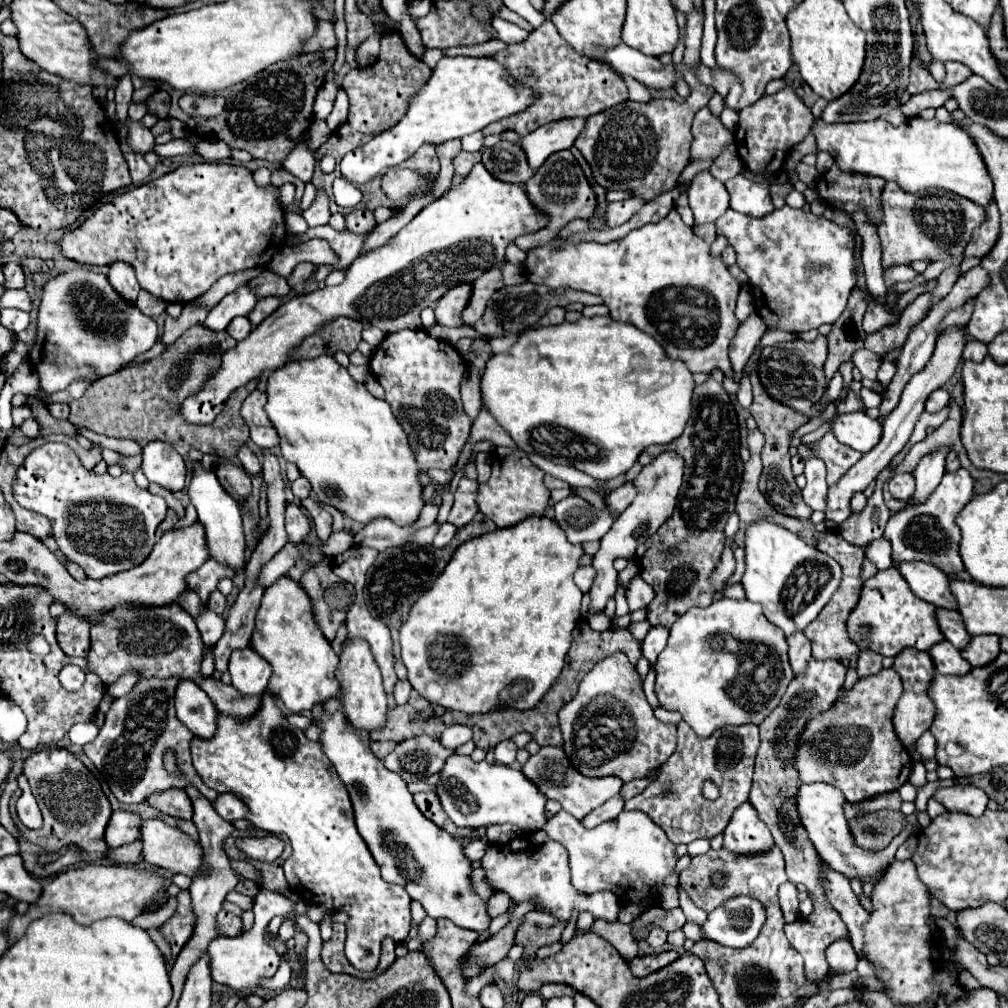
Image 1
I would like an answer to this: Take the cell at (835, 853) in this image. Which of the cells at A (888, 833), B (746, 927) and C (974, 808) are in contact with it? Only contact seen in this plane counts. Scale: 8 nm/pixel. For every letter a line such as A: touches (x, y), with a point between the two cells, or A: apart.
A: touches (868, 850)
B: apart
C: touches (943, 787)

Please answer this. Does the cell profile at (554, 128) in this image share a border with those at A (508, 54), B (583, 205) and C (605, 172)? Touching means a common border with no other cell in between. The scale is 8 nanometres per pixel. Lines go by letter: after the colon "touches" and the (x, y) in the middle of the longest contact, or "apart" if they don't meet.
A: touches (554, 121)
B: touches (550, 155)
C: touches (582, 132)

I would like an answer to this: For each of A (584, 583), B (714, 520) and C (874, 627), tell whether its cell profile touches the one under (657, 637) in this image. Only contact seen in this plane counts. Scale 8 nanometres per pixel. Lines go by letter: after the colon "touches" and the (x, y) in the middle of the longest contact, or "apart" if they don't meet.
A: apart
B: touches (662, 625)
C: apart

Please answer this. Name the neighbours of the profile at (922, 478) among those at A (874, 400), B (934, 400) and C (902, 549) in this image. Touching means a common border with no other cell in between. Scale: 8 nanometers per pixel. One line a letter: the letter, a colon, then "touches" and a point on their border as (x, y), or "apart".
A: apart
B: apart
C: touches (929, 493)

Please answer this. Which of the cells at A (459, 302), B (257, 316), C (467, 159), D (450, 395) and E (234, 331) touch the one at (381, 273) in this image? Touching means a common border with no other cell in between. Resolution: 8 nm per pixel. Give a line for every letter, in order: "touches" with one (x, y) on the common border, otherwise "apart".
A: touches (449, 289)
B: touches (268, 316)
C: touches (472, 168)
D: touches (403, 329)
E: touches (246, 336)

